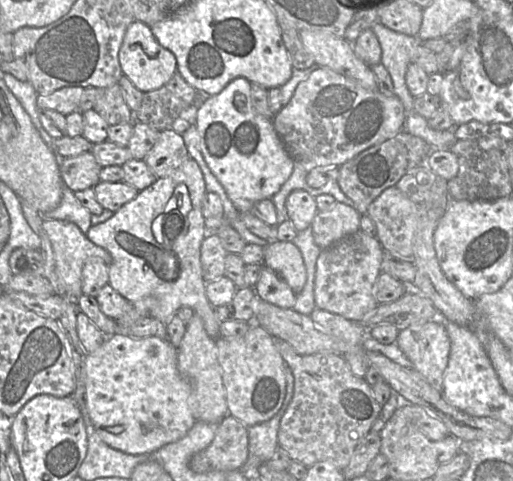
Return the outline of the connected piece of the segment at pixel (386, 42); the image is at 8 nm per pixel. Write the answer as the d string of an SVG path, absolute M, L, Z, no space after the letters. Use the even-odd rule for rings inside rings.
M380 22L371 29L379 40L382 49L381 64L392 78L395 95L402 101L407 113L414 111L415 97L410 93L405 77L408 65L411 63L411 50L423 41L417 36L396 32Z

